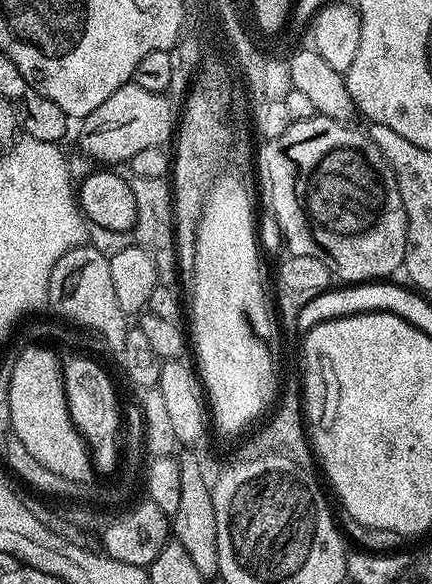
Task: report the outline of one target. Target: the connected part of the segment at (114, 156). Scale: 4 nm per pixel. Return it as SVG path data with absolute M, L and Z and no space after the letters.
M134 80L127 82L101 108L97 108L87 118L82 119L79 130L79 146L99 164L127 164L137 152L145 148L163 146L173 138L173 118L171 106L163 94L148 92Z

